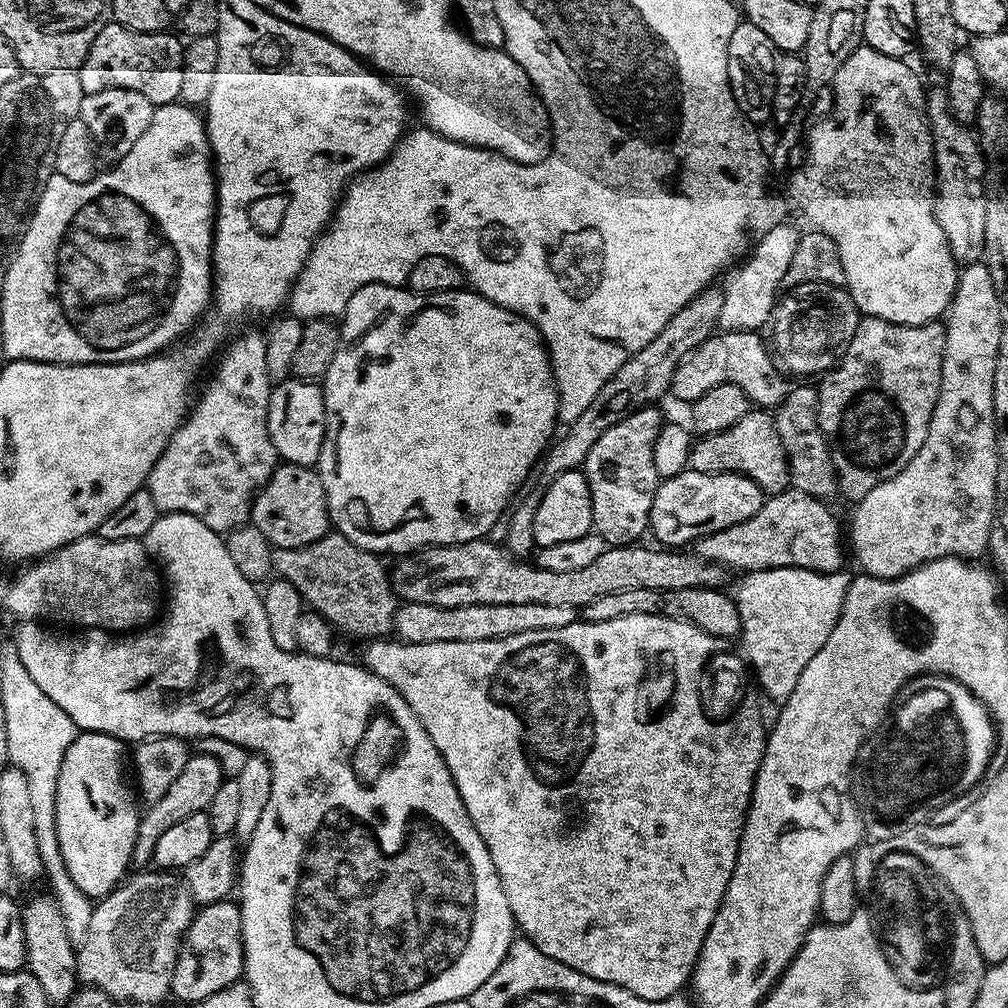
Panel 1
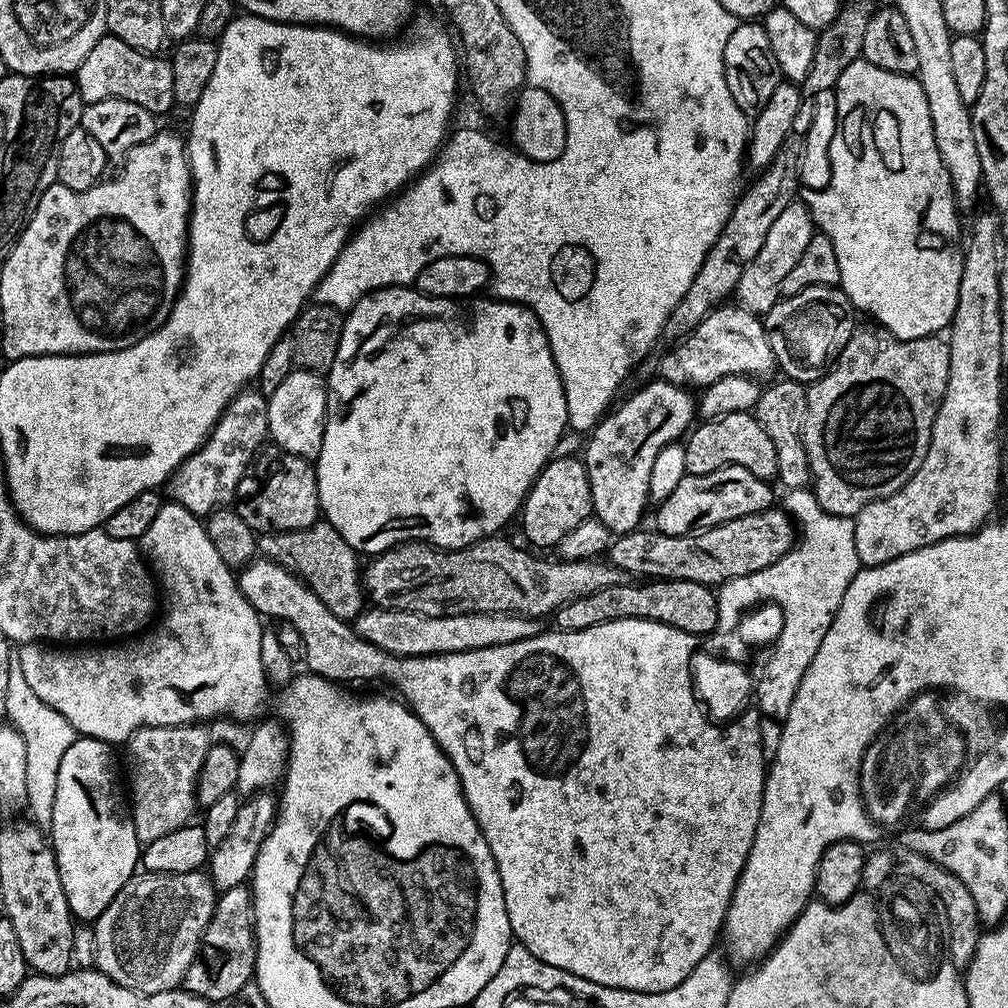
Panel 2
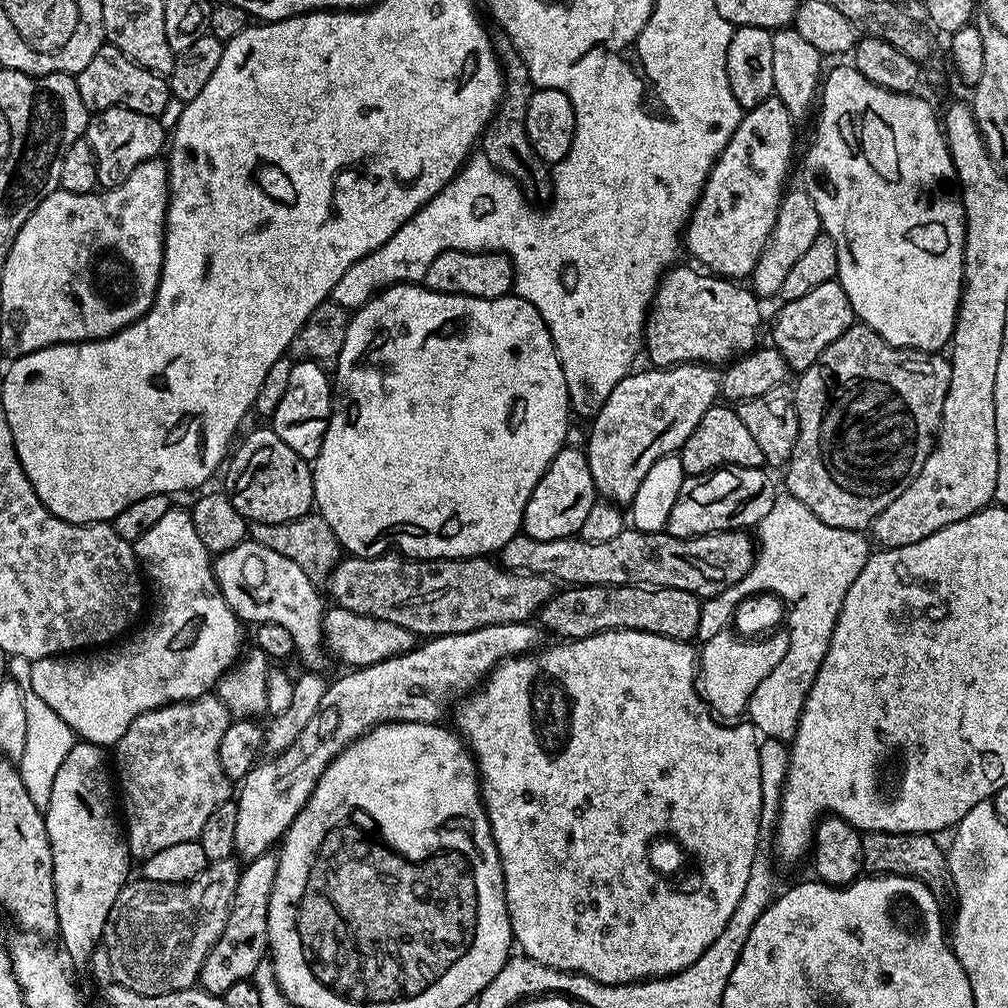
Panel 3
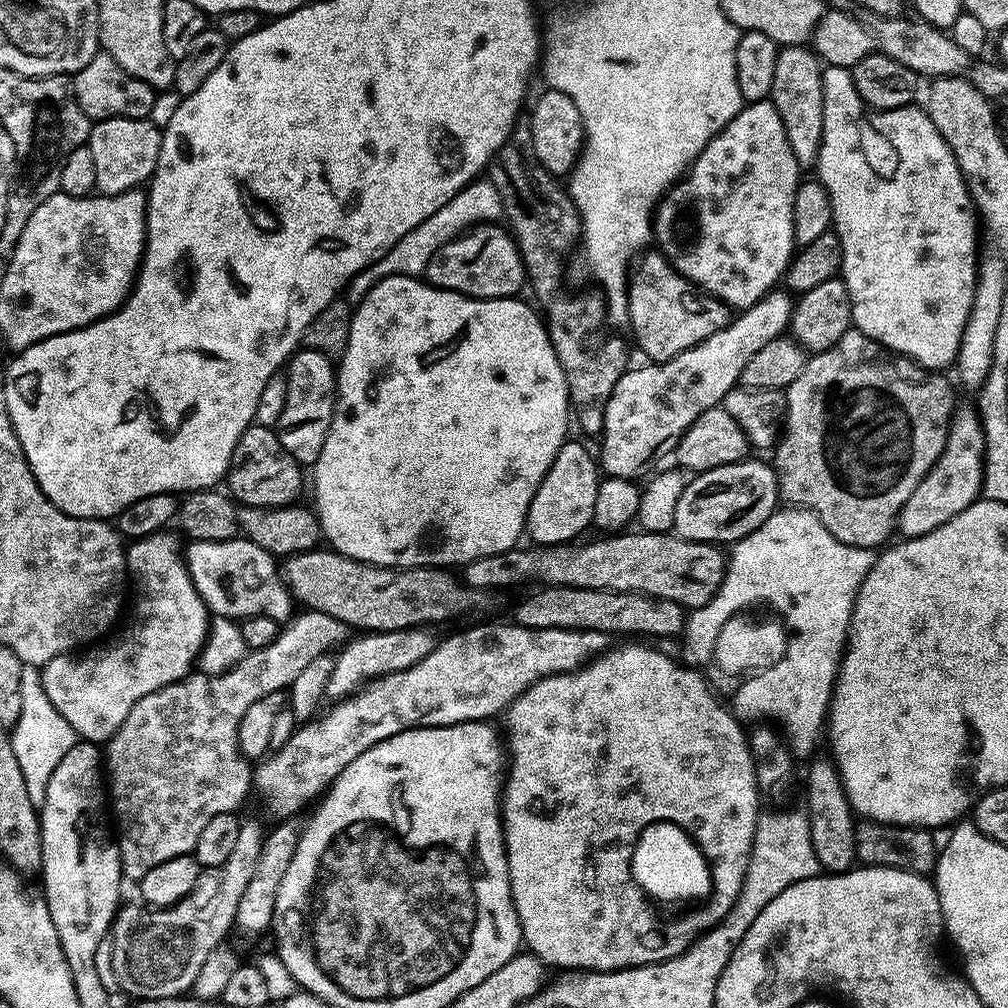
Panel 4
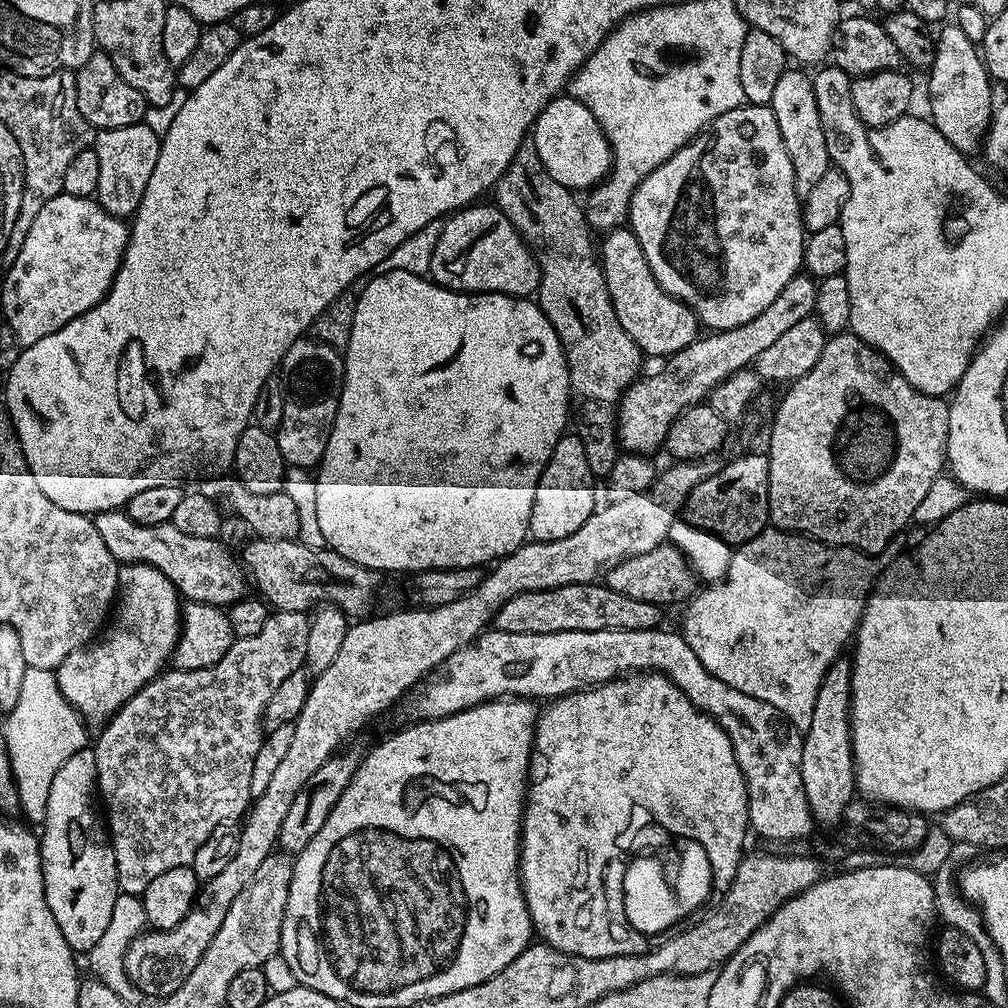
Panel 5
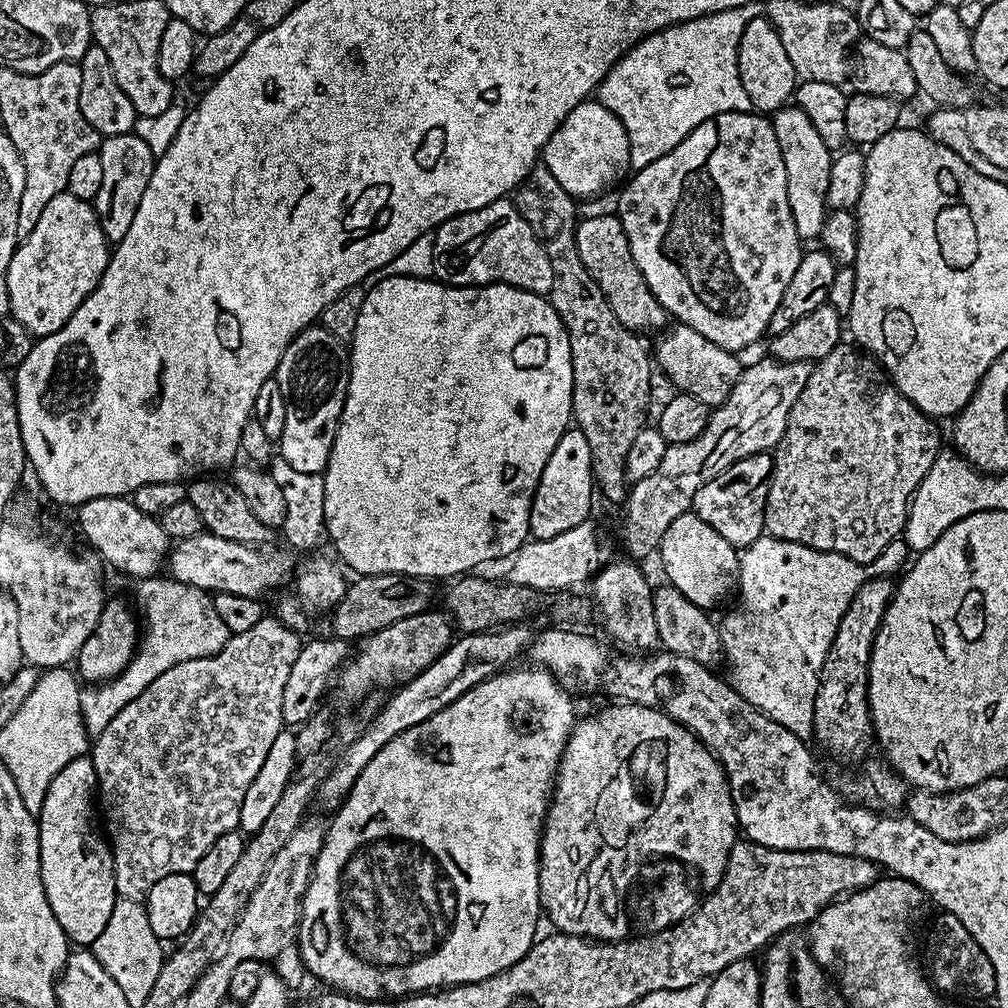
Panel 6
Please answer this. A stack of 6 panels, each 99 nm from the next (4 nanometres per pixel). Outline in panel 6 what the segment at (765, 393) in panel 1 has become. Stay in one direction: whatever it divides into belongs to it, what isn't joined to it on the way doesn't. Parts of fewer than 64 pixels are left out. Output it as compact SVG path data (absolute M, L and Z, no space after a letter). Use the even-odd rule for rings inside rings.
M615 214L588 216L585 220L583 217L576 225L576 249L578 258L582 258L582 266L586 266L586 270L590 270L590 274L594 278L594 282L598 282L610 310L614 310L614 318L618 318L618 322L622 322L624 328L637 334L656 331L659 333L669 323L668 311L661 306L658 298L654 298L650 286L646 286L634 258L630 254L630 242L622 230L619 216Z

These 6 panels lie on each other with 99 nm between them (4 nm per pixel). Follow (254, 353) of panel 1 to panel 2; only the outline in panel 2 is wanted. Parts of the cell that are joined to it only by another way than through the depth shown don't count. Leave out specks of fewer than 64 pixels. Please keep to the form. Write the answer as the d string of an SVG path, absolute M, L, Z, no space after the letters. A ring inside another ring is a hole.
M249 386L238 393L226 406L226 410L203 446L190 458L183 460L175 472L169 476L166 491L172 495L169 496L171 503L181 504L186 510L190 510L195 516L201 518L206 518L218 508L231 505L240 491L240 485L249 475L258 453L265 447L268 439L268 397L255 387Z

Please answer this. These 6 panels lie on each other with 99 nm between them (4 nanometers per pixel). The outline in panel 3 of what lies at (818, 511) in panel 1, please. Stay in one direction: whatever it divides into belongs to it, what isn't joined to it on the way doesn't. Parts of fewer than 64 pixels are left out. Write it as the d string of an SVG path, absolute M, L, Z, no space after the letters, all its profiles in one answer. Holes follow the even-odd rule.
M626 530L610 542L586 542L579 538L539 540L523 534L510 538L498 553L499 563L509 572L533 572L550 576L564 586L586 584L639 584L650 588L688 590L701 598L722 594L752 568L754 540L747 531L711 532L705 536L678 538L668 531Z

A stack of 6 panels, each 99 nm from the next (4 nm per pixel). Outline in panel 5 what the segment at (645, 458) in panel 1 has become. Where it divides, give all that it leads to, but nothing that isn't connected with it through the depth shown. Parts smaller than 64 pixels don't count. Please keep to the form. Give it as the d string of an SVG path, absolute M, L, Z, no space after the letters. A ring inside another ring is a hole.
M798 274L786 282L786 290L750 322L725 332L701 335L690 346L667 357L664 372L641 375L624 392L616 421L618 443L628 454L652 454L663 445L670 426L690 406L707 401L709 394L730 374L755 365L758 354L766 350L798 322L809 319L816 311L817 281L807 274Z

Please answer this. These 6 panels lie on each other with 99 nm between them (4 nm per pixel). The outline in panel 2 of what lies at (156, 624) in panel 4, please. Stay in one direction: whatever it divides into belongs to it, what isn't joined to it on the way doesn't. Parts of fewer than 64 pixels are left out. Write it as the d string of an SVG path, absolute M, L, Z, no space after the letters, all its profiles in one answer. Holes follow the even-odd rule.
M161 503L158 518L154 518L150 530L146 530L146 534L138 541L138 547L146 557L151 571L158 577L163 603L164 600L168 603L165 608L163 605L162 615L159 617L159 620L161 619L160 625L158 625L158 620L155 627L145 631L139 638L132 638L127 642L116 642L111 646L49 646L44 642L19 645L18 655L22 666L22 675L25 676L30 690L34 690L34 694L38 694L38 698L42 698L42 702L46 702L54 710L58 710L58 714L62 714L68 719L81 737L93 736L96 740L105 740L107 744L113 746L123 745L139 728L143 727L179 726L197 722L211 722L217 718L231 718L241 722L255 721L261 715L259 712L268 704L268 688L270 689L270 681L262 666L262 634L265 625L262 623L260 613L254 610L254 606L250 606L250 602L242 594L233 569L228 568L226 562L222 562L222 558L218 558L218 550L214 550L208 537L208 529L202 523L201 517L195 516L181 504Z

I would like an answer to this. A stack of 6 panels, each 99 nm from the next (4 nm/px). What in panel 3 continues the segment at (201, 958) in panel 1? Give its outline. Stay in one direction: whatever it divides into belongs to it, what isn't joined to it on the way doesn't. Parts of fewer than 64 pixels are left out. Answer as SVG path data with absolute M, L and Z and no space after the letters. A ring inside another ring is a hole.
M275 851L249 860L241 867L226 926L218 942L214 942L210 954L206 954L206 962L202 962L198 984L210 995L223 997L224 992L230 990L230 986L251 978L258 962L262 962L269 955L268 907L277 870L278 855Z

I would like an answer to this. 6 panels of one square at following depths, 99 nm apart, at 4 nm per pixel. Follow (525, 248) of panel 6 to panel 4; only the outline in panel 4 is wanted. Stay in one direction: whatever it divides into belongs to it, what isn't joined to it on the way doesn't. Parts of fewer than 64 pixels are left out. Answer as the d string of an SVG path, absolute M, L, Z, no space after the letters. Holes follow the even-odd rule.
M496 222L478 224L463 236L457 236L455 240L446 242L446 246L442 246L434 254L434 258L430 258L426 273L427 283L451 292L461 292L462 295L472 296L476 300L506 300L515 297L519 293L516 291L526 284L524 258L520 254L513 233L507 227L504 229L499 228L500 226Z

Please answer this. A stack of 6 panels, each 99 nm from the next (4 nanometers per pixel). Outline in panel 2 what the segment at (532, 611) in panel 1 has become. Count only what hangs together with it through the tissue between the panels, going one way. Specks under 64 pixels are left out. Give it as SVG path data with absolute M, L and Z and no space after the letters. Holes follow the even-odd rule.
M365 607L354 621L355 632L366 642L395 656L437 656L447 652L482 650L486 646L506 646L526 638L539 636L542 625L530 616L515 616L512 612L467 612L453 616L431 616L410 610Z

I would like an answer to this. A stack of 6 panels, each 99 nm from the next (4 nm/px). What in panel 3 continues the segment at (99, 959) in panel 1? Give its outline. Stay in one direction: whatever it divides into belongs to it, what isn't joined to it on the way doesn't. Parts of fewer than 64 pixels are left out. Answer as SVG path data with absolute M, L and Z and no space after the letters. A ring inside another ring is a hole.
M229 858L211 861L187 884L129 879L110 906L102 937L113 981L126 990L138 990L138 994L170 994L193 987L199 981L206 954L226 926L240 869L235 859Z

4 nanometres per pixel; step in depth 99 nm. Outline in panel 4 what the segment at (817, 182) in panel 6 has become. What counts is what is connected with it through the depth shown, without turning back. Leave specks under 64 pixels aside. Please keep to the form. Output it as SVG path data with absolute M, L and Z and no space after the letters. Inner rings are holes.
M789 44L777 51L770 99L782 118L782 126L786 126L786 138L790 141L790 150L794 150L794 158L804 170L815 169L820 143L824 139L823 77L822 61L811 47Z

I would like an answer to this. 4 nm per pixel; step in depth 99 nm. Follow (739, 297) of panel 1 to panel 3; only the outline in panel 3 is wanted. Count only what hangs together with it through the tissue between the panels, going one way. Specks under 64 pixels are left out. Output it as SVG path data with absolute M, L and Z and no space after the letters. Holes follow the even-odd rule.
M803 187L796 188L793 192L792 189L785 191L784 197L780 200L780 209L772 236L758 258L750 277L750 287L757 297L775 297L779 294L782 290L782 281L786 279L788 271L794 267L794 262L798 262L798 257L811 246L814 238L820 235L822 235L820 215L814 207L810 194Z

